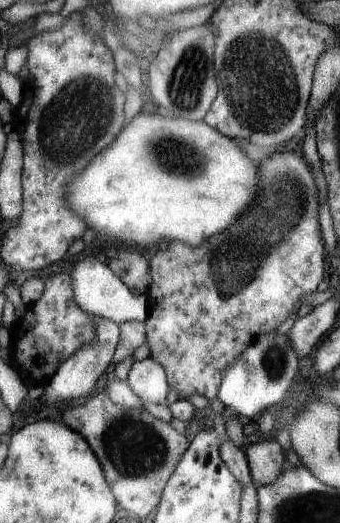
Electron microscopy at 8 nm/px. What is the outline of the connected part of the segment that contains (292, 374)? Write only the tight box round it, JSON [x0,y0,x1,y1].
[217,329,300,424]

